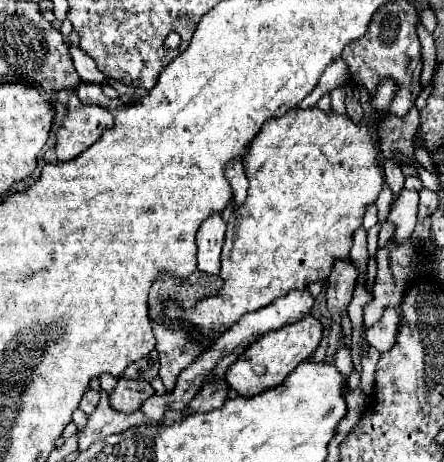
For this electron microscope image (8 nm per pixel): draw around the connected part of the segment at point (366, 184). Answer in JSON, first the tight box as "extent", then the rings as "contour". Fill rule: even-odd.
{"extent":[153,78,399,390],"contour":[[[383,78],[373,96],[369,96],[367,104],[373,108],[371,120],[361,120],[355,124],[347,114],[337,114],[335,110],[323,112],[317,106],[311,108],[289,108],[283,116],[271,118],[265,122],[257,138],[251,142],[249,152],[245,154],[245,172],[249,178],[247,200],[241,208],[233,212],[227,222],[227,242],[221,252],[221,278],[225,282],[223,290],[213,296],[201,300],[193,310],[185,312],[175,302],[167,302],[167,318],[171,320],[187,320],[203,330],[205,338],[201,342],[189,338],[185,332],[165,326],[153,326],[157,338],[159,352],[159,376],[167,390],[175,386],[177,374],[187,368],[201,350],[205,350],[221,332],[225,332],[231,324],[235,324],[243,314],[255,312],[269,302],[289,294],[291,290],[305,290],[309,282],[325,282],[335,266],[335,260],[349,260],[349,250],[353,244],[353,232],[361,228],[363,214],[369,204],[373,204],[383,190],[385,174],[383,164],[377,162],[381,152],[379,140],[379,122],[387,118],[387,108],[397,96],[399,86],[391,78]]]}

